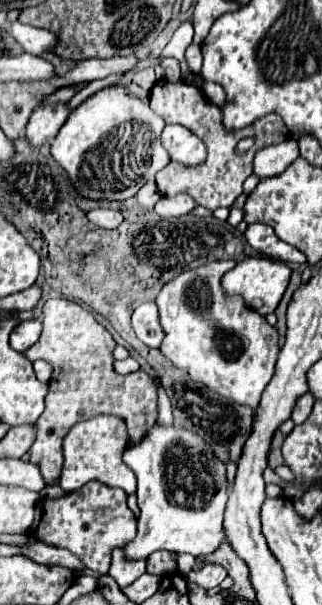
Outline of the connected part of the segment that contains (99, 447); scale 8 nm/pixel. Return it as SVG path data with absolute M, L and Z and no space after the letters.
M101 415L101 417L93 417L89 421L77 423L69 431L69 435L65 437L65 443L63 443L65 463L63 463L63 471L61 471L61 489L75 491L75 489L83 487L87 481L97 479L101 483L107 483L109 487L121 487L129 495L135 493L135 489L137 489L135 475L121 461L125 443L127 443L127 429L125 429L123 419L119 419L119 417Z

